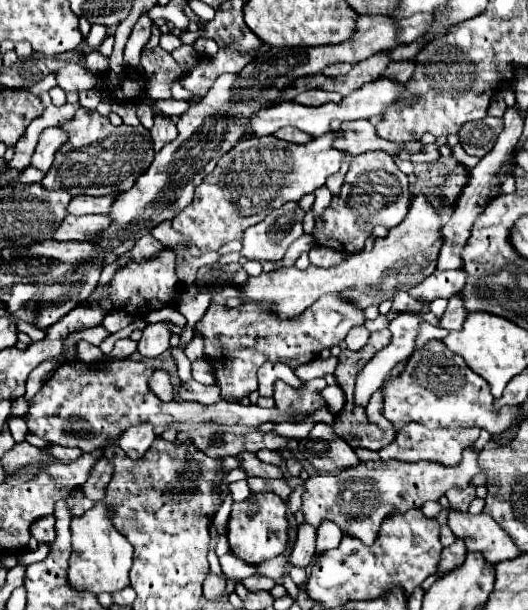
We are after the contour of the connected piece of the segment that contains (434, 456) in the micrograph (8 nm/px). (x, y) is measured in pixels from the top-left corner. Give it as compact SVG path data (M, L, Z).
M410 423L398 431L398 437L380 449L380 459L396 459L396 461L408 461L416 463L420 461L430 461L430 463L440 463L444 467L456 467L462 459L462 451L468 449L480 435L478 427L466 427L466 429L426 429L424 425Z

